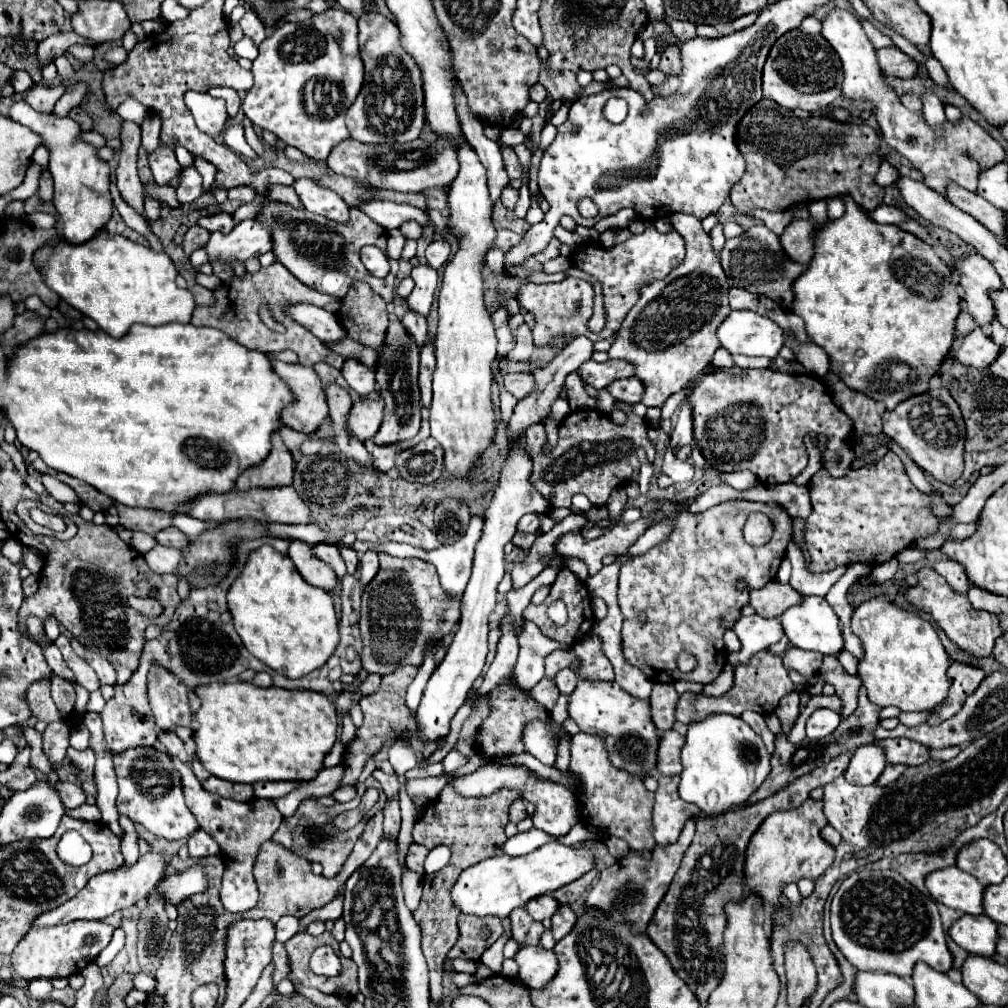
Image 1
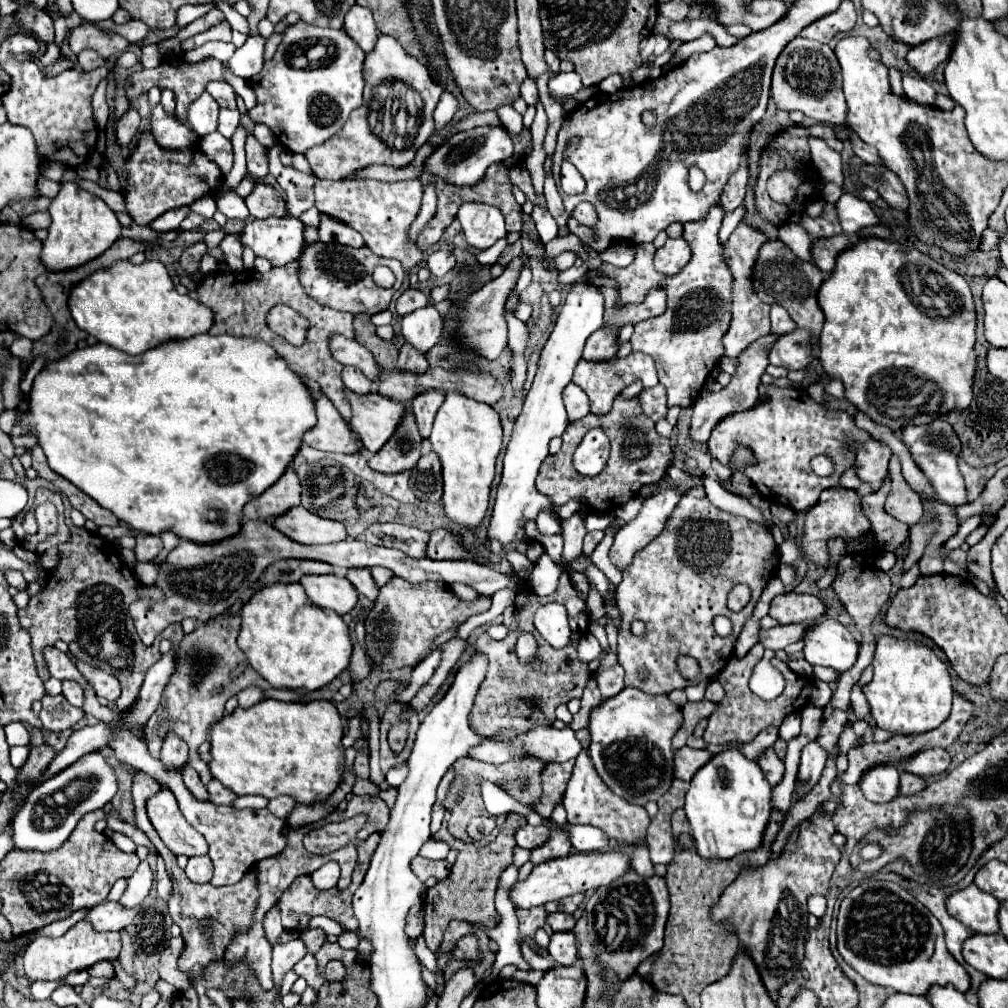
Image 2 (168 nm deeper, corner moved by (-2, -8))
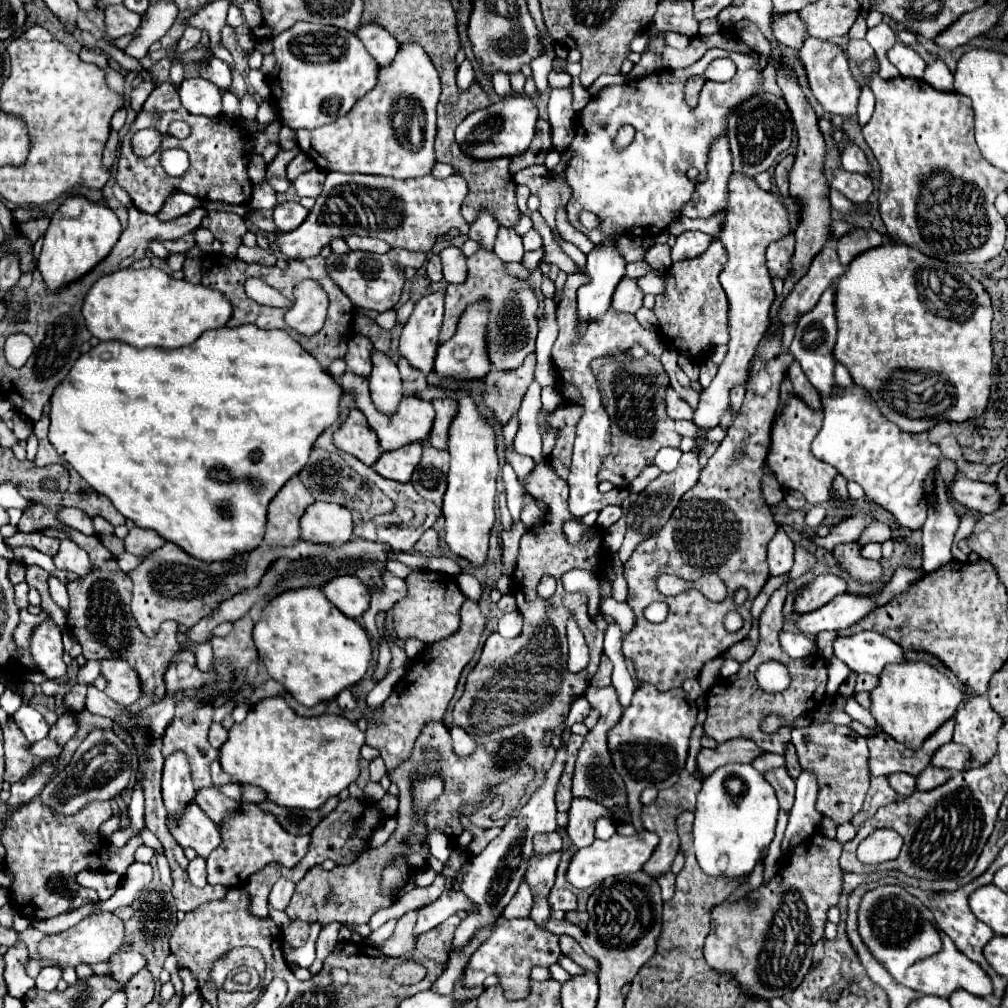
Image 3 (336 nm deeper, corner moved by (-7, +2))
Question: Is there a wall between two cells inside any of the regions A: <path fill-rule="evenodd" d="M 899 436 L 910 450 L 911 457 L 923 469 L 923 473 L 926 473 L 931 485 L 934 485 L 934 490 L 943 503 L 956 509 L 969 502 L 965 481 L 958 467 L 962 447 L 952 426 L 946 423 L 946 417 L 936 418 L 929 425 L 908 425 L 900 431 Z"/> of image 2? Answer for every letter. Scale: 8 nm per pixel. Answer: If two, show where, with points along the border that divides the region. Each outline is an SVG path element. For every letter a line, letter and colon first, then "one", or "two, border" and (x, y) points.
A: one

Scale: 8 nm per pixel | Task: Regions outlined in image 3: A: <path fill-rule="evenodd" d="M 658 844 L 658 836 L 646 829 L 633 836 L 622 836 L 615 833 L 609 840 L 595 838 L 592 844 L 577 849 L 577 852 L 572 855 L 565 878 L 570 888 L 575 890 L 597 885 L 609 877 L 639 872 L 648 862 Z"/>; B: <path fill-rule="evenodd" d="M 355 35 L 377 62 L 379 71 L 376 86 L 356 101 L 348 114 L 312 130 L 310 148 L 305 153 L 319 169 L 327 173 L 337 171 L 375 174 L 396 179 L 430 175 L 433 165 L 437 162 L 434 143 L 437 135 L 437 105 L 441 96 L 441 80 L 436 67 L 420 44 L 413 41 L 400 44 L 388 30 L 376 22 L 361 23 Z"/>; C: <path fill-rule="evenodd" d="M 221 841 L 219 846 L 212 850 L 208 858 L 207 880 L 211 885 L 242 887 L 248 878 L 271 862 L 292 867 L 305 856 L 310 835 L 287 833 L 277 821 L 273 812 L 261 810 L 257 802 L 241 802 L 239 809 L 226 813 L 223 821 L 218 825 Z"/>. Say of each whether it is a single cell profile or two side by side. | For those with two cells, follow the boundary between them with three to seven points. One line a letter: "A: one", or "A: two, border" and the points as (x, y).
A: one
B: two, border (400, 44), (392, 59), (387, 64), (379, 67)
C: one

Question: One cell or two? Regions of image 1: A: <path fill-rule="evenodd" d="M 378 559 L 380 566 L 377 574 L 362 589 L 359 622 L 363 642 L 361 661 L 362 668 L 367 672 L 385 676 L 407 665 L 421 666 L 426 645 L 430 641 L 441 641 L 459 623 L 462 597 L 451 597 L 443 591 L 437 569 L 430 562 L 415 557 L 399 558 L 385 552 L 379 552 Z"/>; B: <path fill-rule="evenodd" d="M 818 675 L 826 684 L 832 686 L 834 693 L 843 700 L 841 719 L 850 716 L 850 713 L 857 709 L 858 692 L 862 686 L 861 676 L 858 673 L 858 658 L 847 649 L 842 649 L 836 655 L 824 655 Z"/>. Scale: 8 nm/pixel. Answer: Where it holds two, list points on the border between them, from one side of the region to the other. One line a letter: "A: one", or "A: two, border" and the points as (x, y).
A: one
B: two, border (836, 655), (838, 662), (848, 673), (857, 673)

